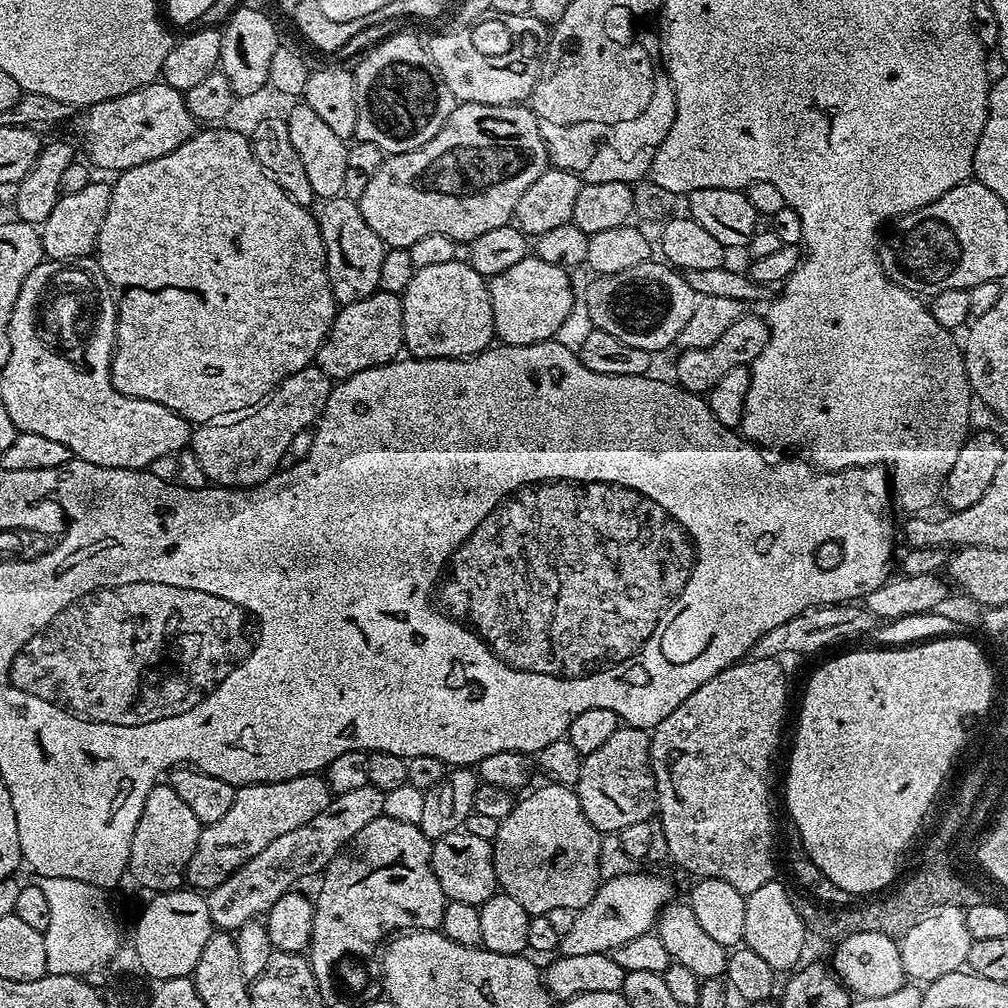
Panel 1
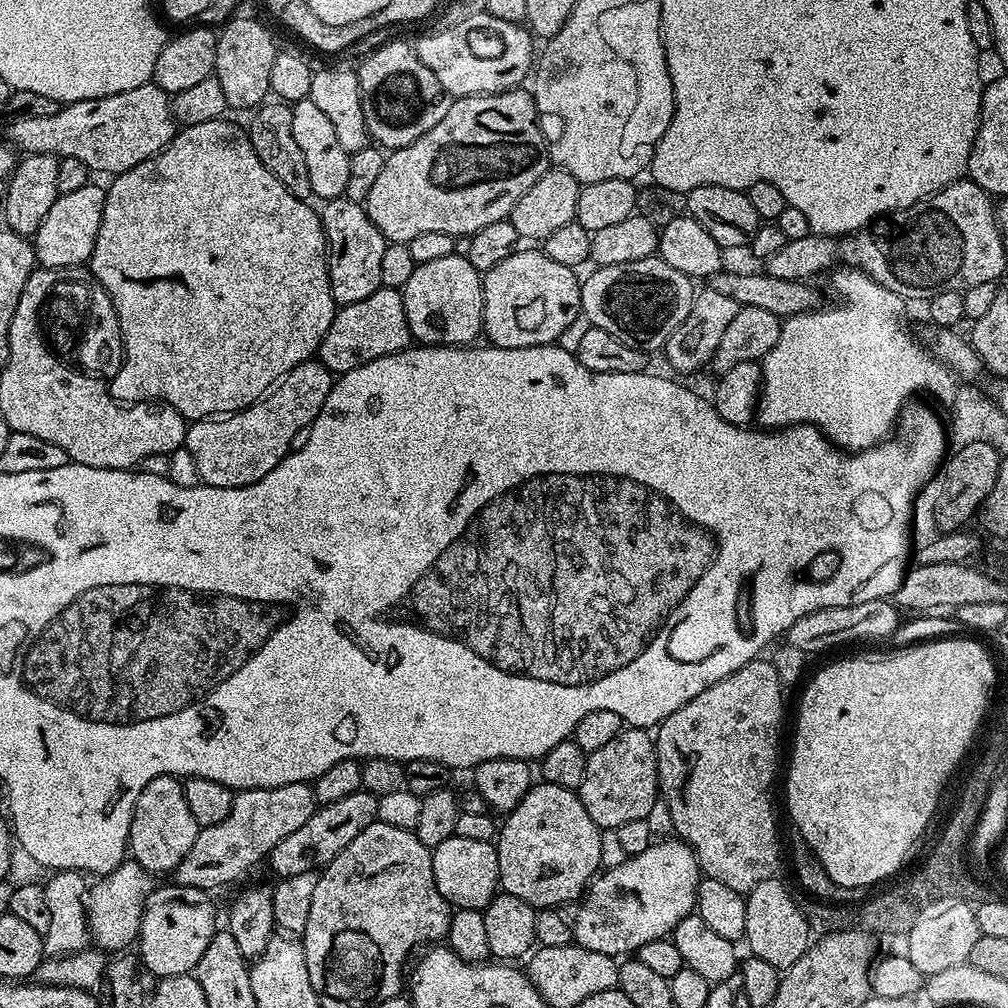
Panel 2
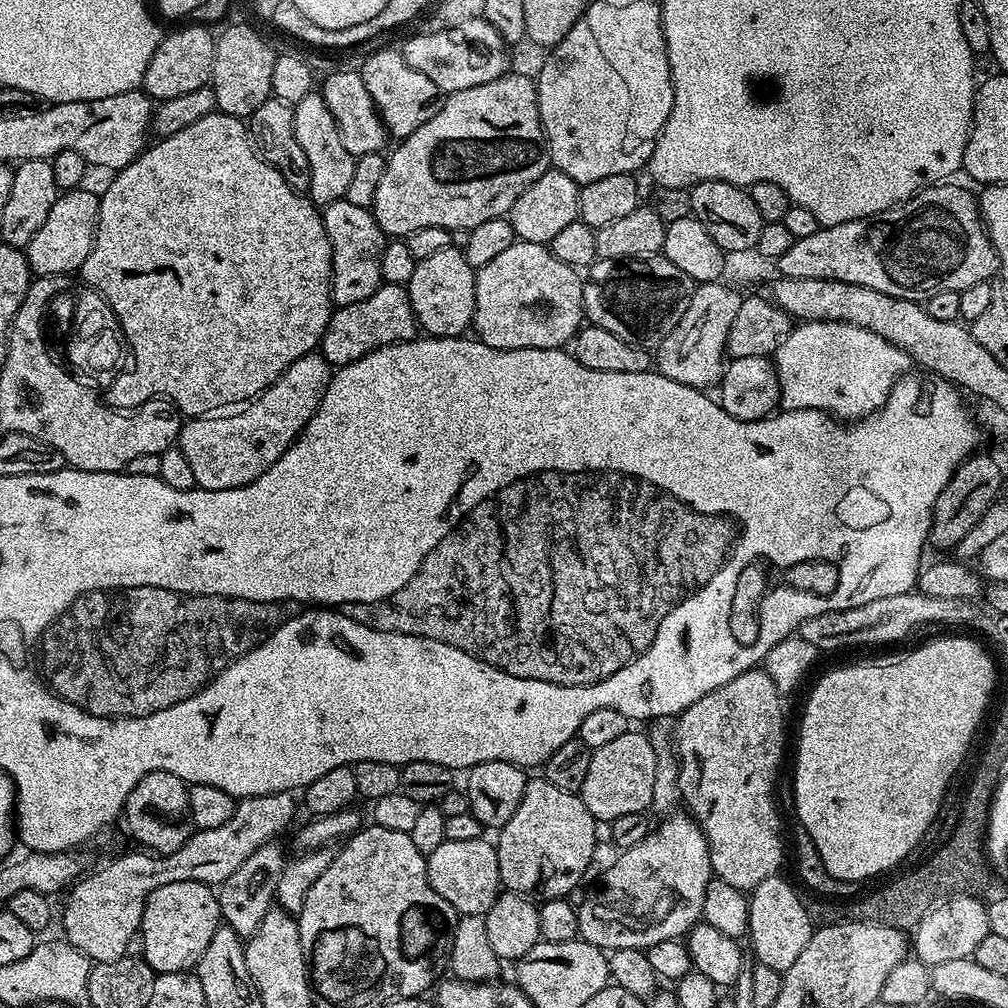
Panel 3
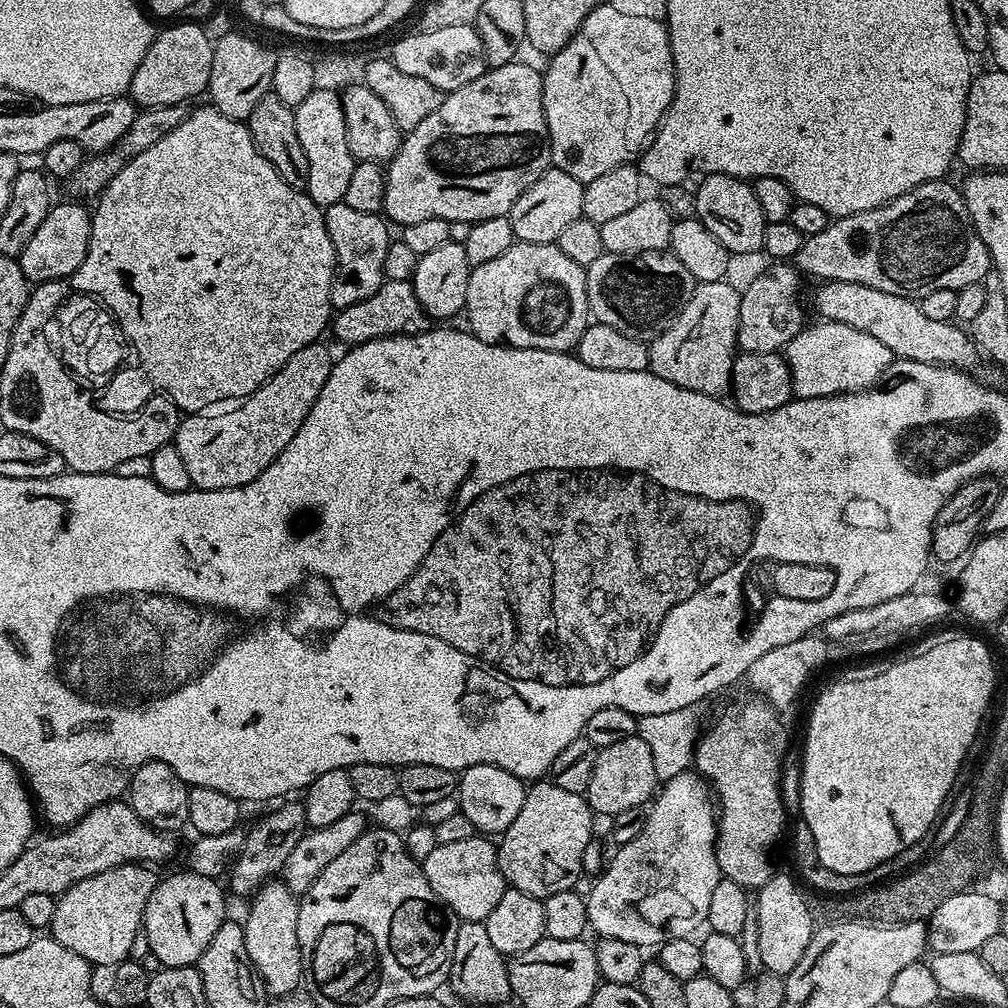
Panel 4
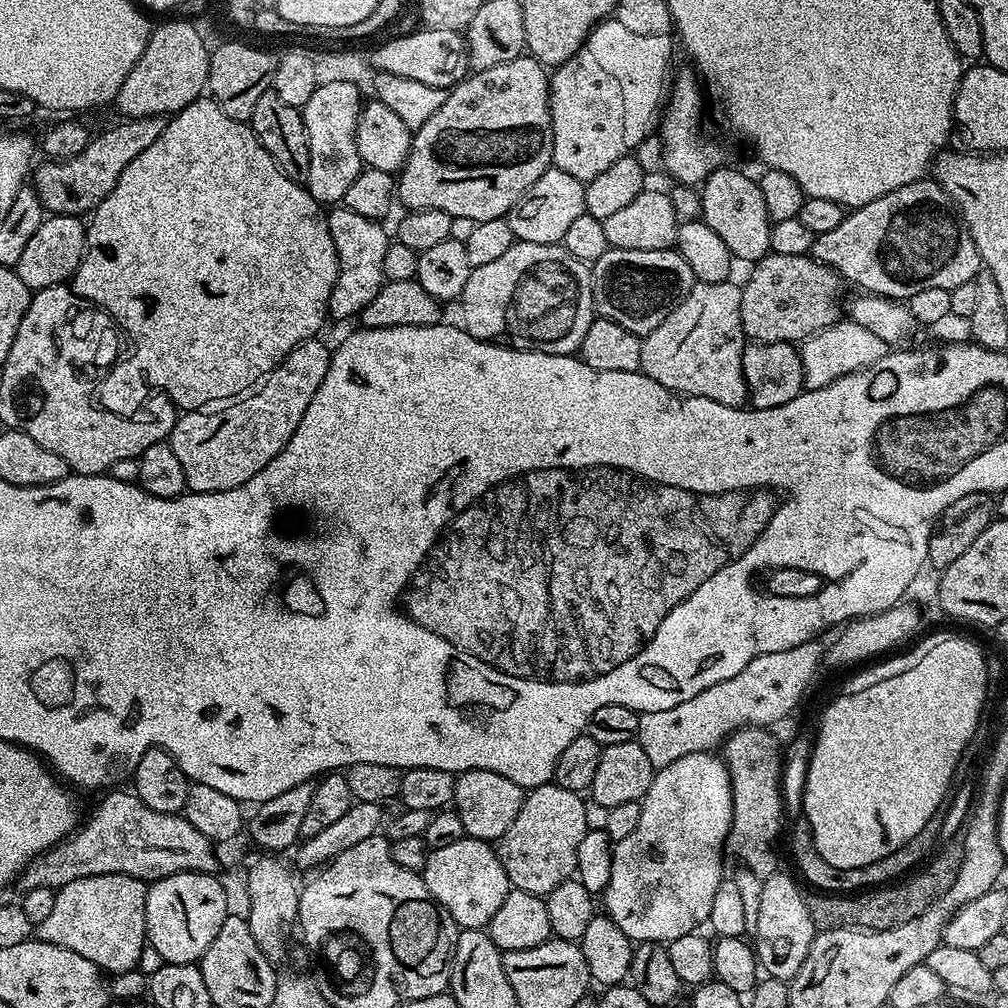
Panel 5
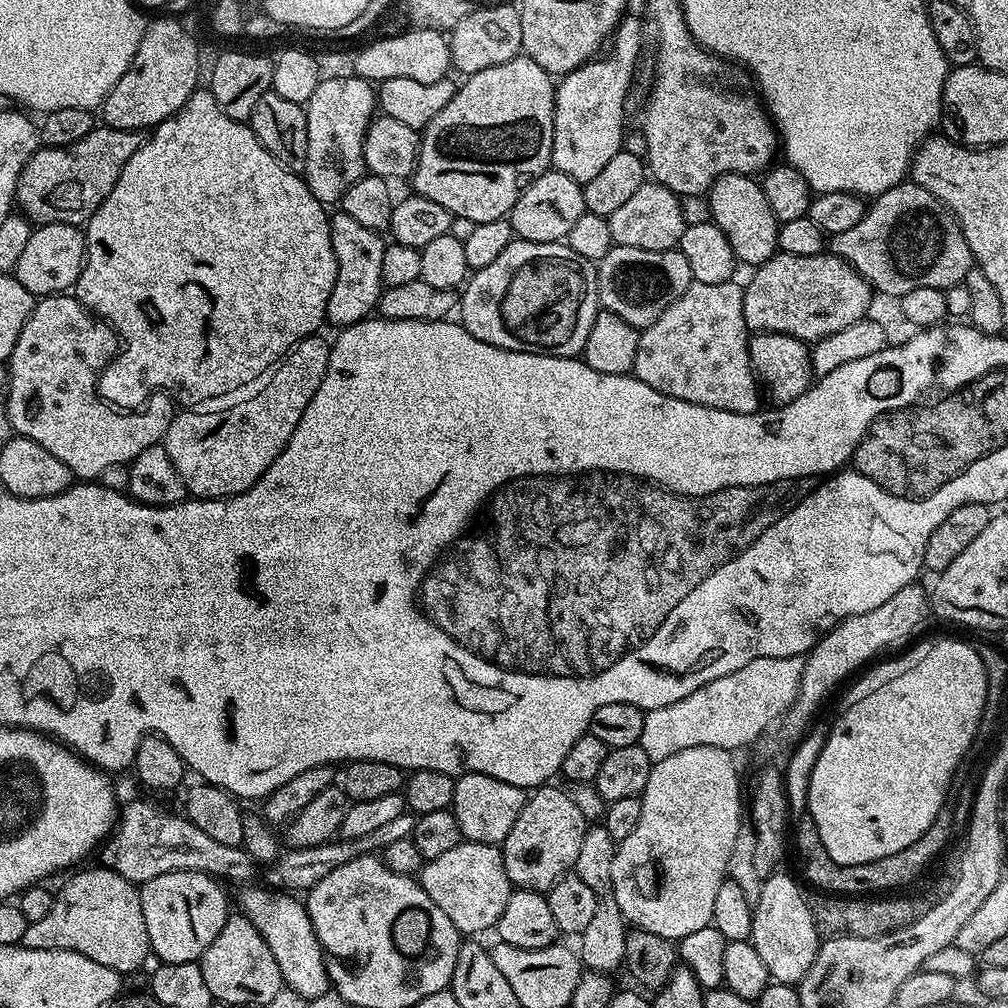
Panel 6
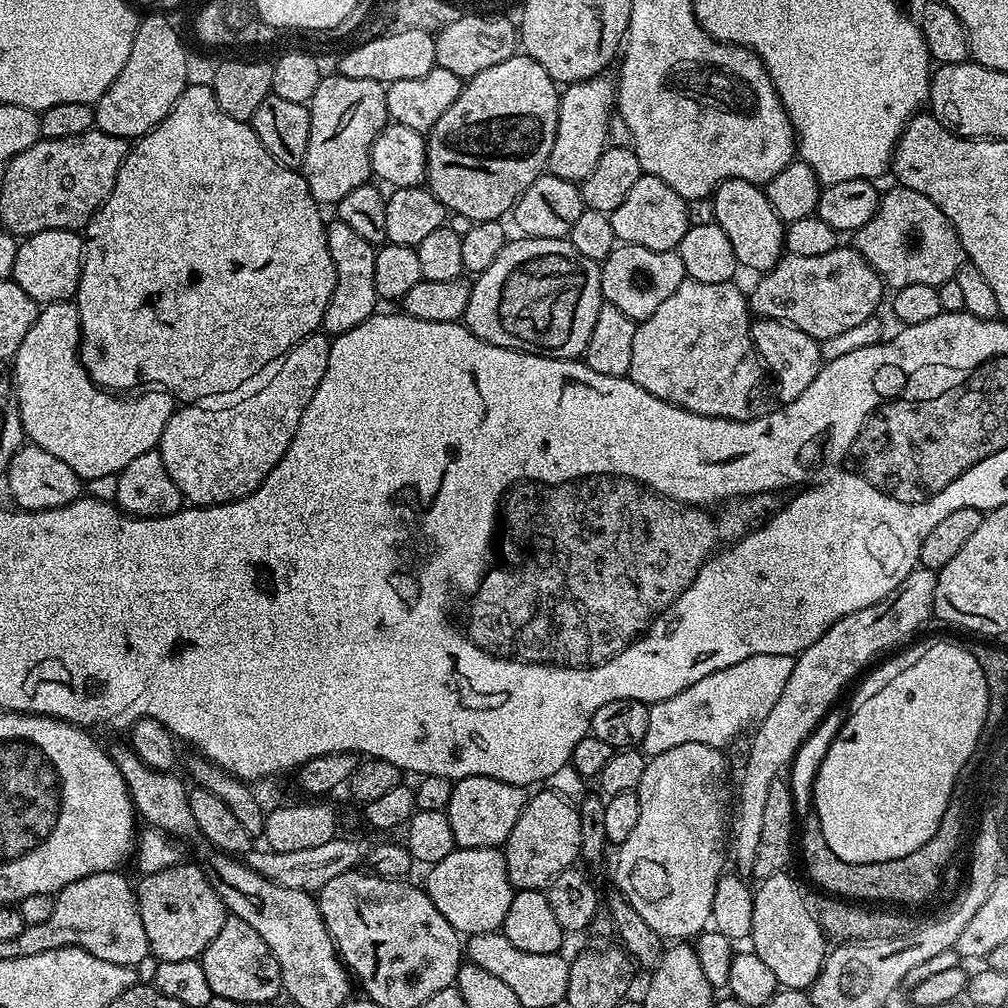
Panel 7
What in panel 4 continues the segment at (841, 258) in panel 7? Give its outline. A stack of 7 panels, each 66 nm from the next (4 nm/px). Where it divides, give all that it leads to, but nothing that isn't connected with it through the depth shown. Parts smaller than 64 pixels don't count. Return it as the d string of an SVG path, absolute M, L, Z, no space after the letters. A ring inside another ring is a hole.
M776 262L773 268L743 285L738 310L738 338L740 352L780 352L806 326L804 308L800 305L800 280L802 276L791 263Z

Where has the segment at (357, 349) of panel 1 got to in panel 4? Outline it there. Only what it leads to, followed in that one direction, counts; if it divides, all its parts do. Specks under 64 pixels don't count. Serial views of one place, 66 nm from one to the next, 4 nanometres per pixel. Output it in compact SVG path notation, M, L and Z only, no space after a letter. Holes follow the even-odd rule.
M385 280L370 298L354 302L354 306L339 309L330 324L333 332L344 346L355 346L367 340L377 340L383 336L412 336L415 332L427 332L433 327L432 317L426 314L418 294L414 294L411 280Z

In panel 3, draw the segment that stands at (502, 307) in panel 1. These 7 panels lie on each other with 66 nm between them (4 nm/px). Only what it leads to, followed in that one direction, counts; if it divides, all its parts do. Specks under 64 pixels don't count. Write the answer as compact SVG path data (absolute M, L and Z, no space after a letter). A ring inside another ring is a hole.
M517 239L498 258L476 269L474 290L475 335L491 348L564 348L585 323L584 286L577 269L566 266L554 258L547 244L535 244Z

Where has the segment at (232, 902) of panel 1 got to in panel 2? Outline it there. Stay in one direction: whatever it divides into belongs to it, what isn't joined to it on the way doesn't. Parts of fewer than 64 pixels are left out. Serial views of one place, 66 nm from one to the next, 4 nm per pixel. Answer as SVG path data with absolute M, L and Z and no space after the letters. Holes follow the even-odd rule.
M363 790L346 794L346 798L338 798L338 802L319 805L316 812L310 814L310 818L306 818L304 825L298 826L294 834L282 838L282 842L274 846L270 863L273 870L277 872L275 875L283 878L327 868L328 863L335 856L342 850L346 850L346 846L350 846L350 842L354 842L354 838L358 838L362 830L366 830L366 826L377 823L378 814L378 798Z

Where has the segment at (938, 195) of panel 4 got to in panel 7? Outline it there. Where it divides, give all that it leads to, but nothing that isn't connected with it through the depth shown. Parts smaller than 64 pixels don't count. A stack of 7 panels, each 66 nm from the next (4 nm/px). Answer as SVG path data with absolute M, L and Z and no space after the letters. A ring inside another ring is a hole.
M895 186L880 196L874 218L854 233L854 247L889 289L911 284L939 286L956 278L956 271L966 262L964 247L956 227L926 194Z

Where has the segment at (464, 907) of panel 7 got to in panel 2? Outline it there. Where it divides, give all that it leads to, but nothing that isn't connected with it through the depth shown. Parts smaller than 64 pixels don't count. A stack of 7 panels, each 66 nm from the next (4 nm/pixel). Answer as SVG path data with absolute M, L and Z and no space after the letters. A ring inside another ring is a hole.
M451 836L439 846L432 849L432 869L434 870L434 886L438 886L438 894L453 909L478 908L485 909L498 895L500 888L500 871L498 870L498 854L493 841L478 842L475 838Z

